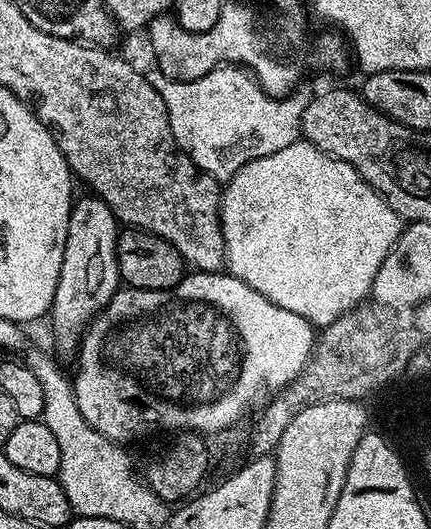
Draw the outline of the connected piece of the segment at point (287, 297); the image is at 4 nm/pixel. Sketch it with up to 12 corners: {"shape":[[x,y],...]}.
{"shape":[[304,140],[221,191],[228,273],[331,325],[402,218]]}

